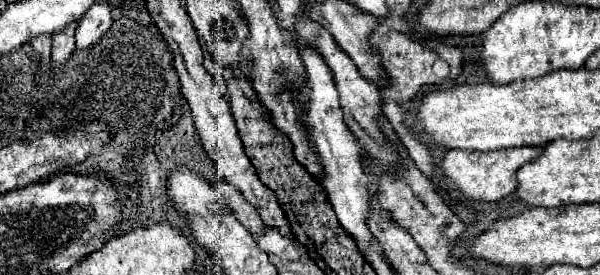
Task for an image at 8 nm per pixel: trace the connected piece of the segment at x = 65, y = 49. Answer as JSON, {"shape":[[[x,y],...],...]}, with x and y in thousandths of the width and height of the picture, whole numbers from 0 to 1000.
{"shape":[[[118,87],[112,109],[88,131],[88,233],[105,240],[118,211],[118,189],[125,175],[125,95]]]}

